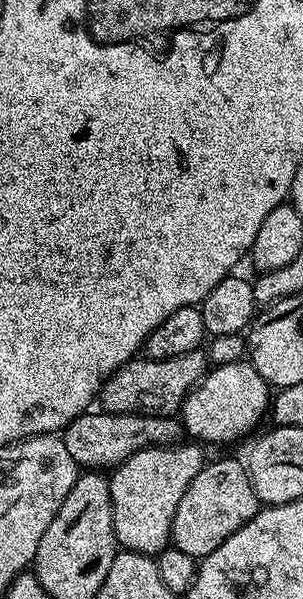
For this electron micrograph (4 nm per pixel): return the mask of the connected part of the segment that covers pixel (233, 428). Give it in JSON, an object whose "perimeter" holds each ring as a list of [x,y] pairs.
{"perimeter":[[[243,359],[229,364],[217,364],[207,372],[184,399],[178,416],[183,431],[192,435],[189,437],[205,445],[228,444],[231,440],[240,440],[247,432],[254,431],[259,426],[260,419],[263,416],[265,419],[269,408],[269,384],[264,381],[262,374],[258,374],[258,370],[254,370],[251,362]]]}

